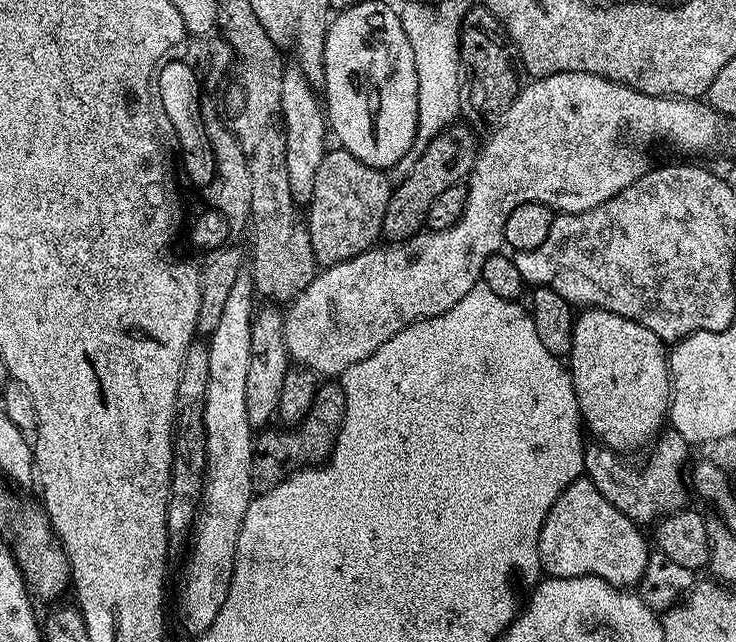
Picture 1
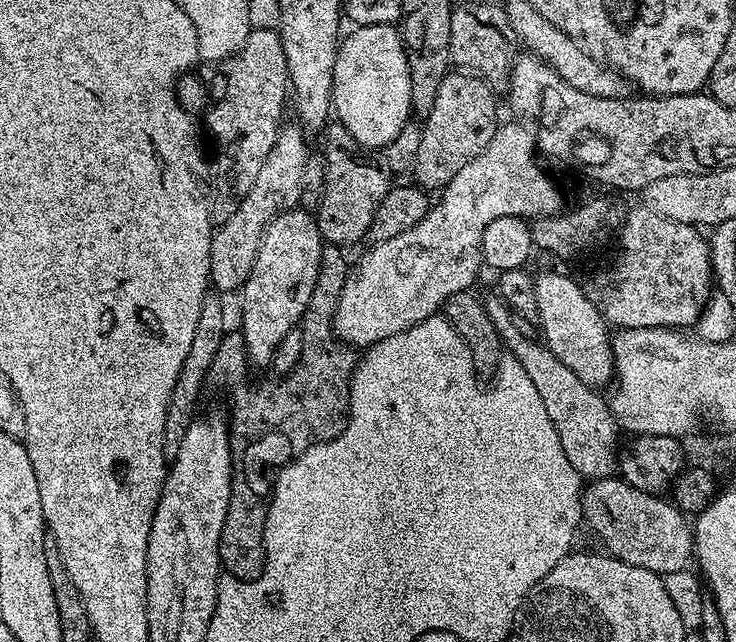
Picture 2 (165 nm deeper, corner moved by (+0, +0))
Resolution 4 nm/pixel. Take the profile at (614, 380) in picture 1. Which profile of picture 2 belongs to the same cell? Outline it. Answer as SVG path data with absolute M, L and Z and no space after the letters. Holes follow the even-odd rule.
M544 272L541 276L537 275L535 281L538 332L543 343L548 345L558 362L570 366L570 370L574 370L574 374L578 374L578 378L582 378L582 382L590 387L600 390L603 389L603 384L611 385L614 369L610 351L610 325L596 309L596 303L588 297L581 285L579 288L570 277L563 276L560 272Z

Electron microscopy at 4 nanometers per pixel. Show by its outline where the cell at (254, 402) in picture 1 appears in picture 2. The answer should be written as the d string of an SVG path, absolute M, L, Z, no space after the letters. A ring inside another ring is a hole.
M299 206L289 212L275 216L264 229L264 237L258 246L258 254L254 258L254 266L250 270L240 296L240 328L244 338L244 352L248 356L249 365L267 369L272 363L278 344L286 334L297 330L300 319L304 317L306 302L310 302L310 294L314 294L314 286L320 269L320 259L326 245L320 238L320 228L316 225L315 215Z

